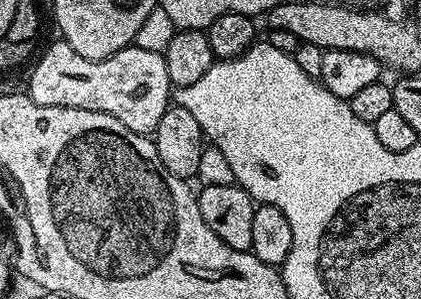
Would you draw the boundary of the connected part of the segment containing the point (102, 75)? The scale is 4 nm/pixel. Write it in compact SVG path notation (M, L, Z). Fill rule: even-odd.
M56 42L42 53L41 60L39 55L32 64L33 72L29 75L29 88L27 88L30 99L34 99L40 107L70 107L107 113L115 117L115 121L127 125L127 129L140 135L149 135L156 131L159 117L163 117L163 113L171 106L171 84L167 77L165 57L160 50L130 45L106 59L88 59L79 57L79 53L75 53L75 49L71 49L69 43Z

